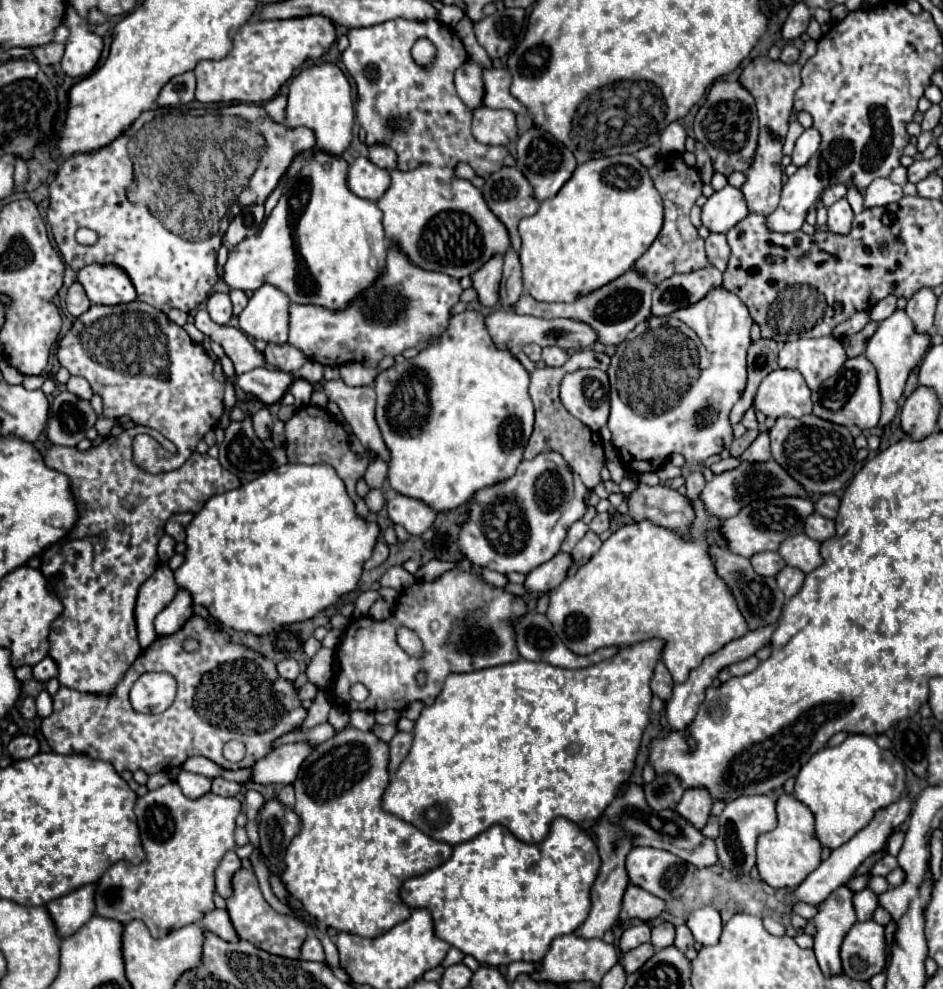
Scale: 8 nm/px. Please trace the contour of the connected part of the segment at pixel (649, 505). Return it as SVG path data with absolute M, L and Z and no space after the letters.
M640 484L638 490L632 492L632 496L628 498L628 506L630 506L628 514L636 522L652 520L654 524L670 530L688 532L694 520L690 500L668 486Z

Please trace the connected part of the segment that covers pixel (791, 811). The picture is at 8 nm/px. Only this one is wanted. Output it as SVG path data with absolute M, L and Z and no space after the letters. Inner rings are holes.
M778 796L776 800L778 826L772 832L766 832L758 838L756 850L756 868L760 878L768 882L772 888L794 888L798 886L812 870L816 870L822 862L822 846L816 840L814 832L814 816L808 806L798 802L794 796Z

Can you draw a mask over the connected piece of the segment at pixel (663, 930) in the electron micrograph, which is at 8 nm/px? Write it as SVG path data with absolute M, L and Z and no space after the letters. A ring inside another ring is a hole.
M662 922L662 924L654 926L652 928L652 944L658 950L662 950L666 946L672 946L674 944L674 926L668 924L668 922Z

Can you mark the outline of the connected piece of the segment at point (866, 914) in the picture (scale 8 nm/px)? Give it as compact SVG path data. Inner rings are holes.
M866 886L862 892L856 892L854 898L852 898L852 904L854 904L854 912L858 916L860 922L864 920L870 920L876 906L878 906L878 896Z

